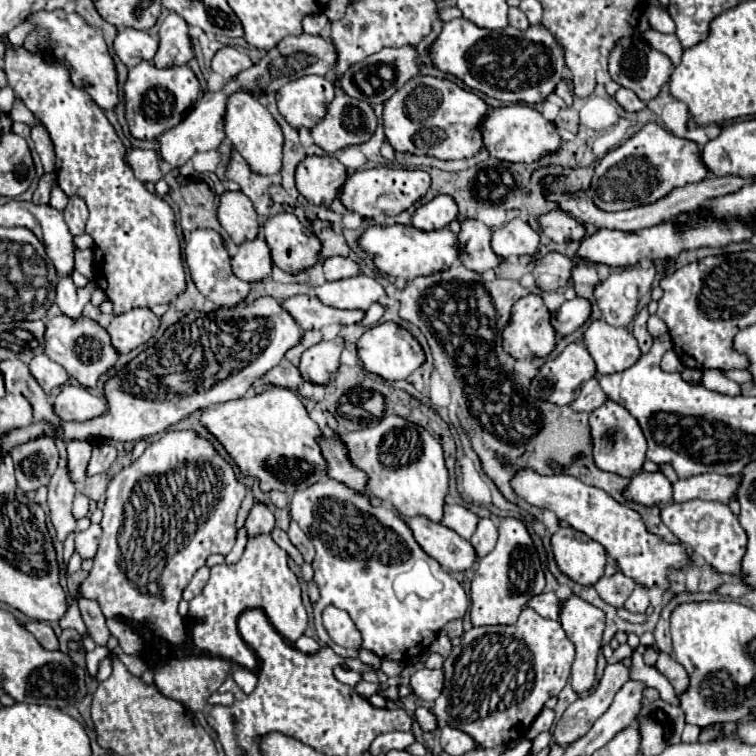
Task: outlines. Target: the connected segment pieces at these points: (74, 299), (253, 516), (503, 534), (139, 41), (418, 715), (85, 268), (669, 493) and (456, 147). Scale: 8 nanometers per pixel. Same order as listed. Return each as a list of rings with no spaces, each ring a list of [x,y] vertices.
[[[69,275],[59,277],[57,283],[57,299],[55,303],[59,305],[59,309],[63,311],[63,315],[67,317],[79,317],[83,307],[91,301],[91,295],[97,291],[95,281],[89,282],[85,287],[77,287]]]
[[[257,501],[251,507],[251,513],[245,521],[247,527],[247,535],[255,535],[255,533],[271,533],[271,529],[275,527],[275,517],[271,513],[271,509],[267,507],[267,503]]]
[[[503,517],[499,523],[499,541],[495,549],[479,559],[471,581],[471,621],[473,625],[509,625],[517,623],[519,613],[533,595],[543,593],[545,575],[533,539],[527,527],[515,517]]]
[[[119,29],[119,35],[115,39],[115,53],[119,59],[131,69],[139,61],[151,61],[157,53],[159,41],[151,37],[147,31],[137,29]]]
[[[417,707],[415,709],[415,719],[421,723],[423,731],[431,731],[431,729],[437,727],[437,719],[435,719],[435,715],[427,707]]]
[[[75,247],[75,269],[83,277],[93,279],[93,249],[77,249]]]
[[[639,473],[631,479],[629,487],[625,489],[625,495],[629,501],[641,503],[641,505],[665,505],[673,501],[673,487],[671,481],[661,473]]]
[[[413,77],[383,107],[385,137],[395,151],[413,155],[431,155],[437,159],[465,159],[483,149],[481,119],[489,113],[489,105],[469,89],[449,79]]]

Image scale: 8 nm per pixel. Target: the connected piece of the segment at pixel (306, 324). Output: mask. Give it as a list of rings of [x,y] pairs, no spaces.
[[[295,295],[283,301],[283,307],[297,319],[297,325],[301,329],[321,329],[325,325],[353,325],[363,317],[363,311],[345,311],[335,309],[317,299],[317,295]]]

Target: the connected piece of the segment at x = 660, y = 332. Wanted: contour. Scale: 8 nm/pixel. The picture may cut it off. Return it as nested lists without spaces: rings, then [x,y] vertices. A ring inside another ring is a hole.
[[[651,315],[651,317],[649,317],[649,321],[647,321],[647,331],[649,331],[649,335],[651,335],[653,339],[659,339],[659,337],[663,337],[663,335],[669,333],[667,325],[665,325],[657,315]]]

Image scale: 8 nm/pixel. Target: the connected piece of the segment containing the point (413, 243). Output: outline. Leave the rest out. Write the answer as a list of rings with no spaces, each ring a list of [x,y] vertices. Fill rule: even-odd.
[[[375,225],[361,235],[359,245],[363,247],[363,251],[373,255],[375,267],[381,273],[391,277],[405,277],[405,279],[447,271],[451,263],[459,257],[457,235],[449,227],[437,231],[419,231],[415,227],[405,227],[405,225],[387,225],[387,227]]]

